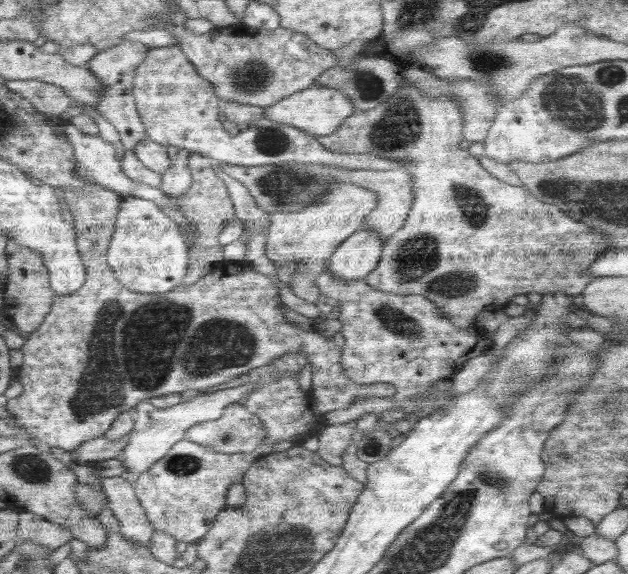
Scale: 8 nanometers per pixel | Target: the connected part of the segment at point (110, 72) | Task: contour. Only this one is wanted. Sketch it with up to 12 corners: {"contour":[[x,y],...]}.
{"contour":[[123,40],[85,66],[125,150],[148,136],[132,95],[149,46]]}

